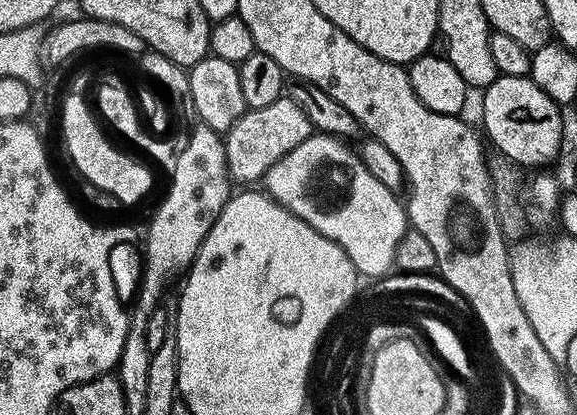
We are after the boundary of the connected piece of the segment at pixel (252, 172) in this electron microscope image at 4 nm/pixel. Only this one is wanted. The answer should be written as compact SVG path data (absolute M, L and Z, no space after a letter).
M282 96L277 99L277 103L269 103L269 107L257 107L248 109L233 123L233 127L227 130L223 137L223 146L225 147L225 159L227 160L227 174L231 177L232 182L239 181L259 181L266 178L269 167L277 163L297 143L305 143L313 132L311 126L311 113L301 111L293 99Z

